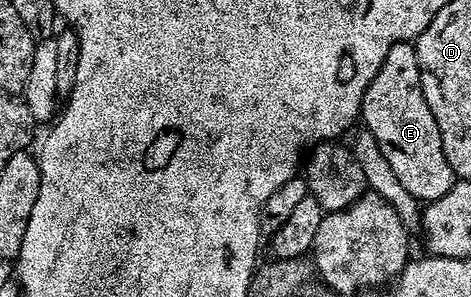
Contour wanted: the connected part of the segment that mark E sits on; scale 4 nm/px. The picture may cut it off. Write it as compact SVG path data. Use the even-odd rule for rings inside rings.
M411 43L394 45L364 95L362 124L374 134L386 162L390 162L394 174L398 174L398 180L417 201L427 202L442 198L442 194L451 190L454 173L444 153L433 105L428 105L424 97L420 76L422 69L415 47Z

